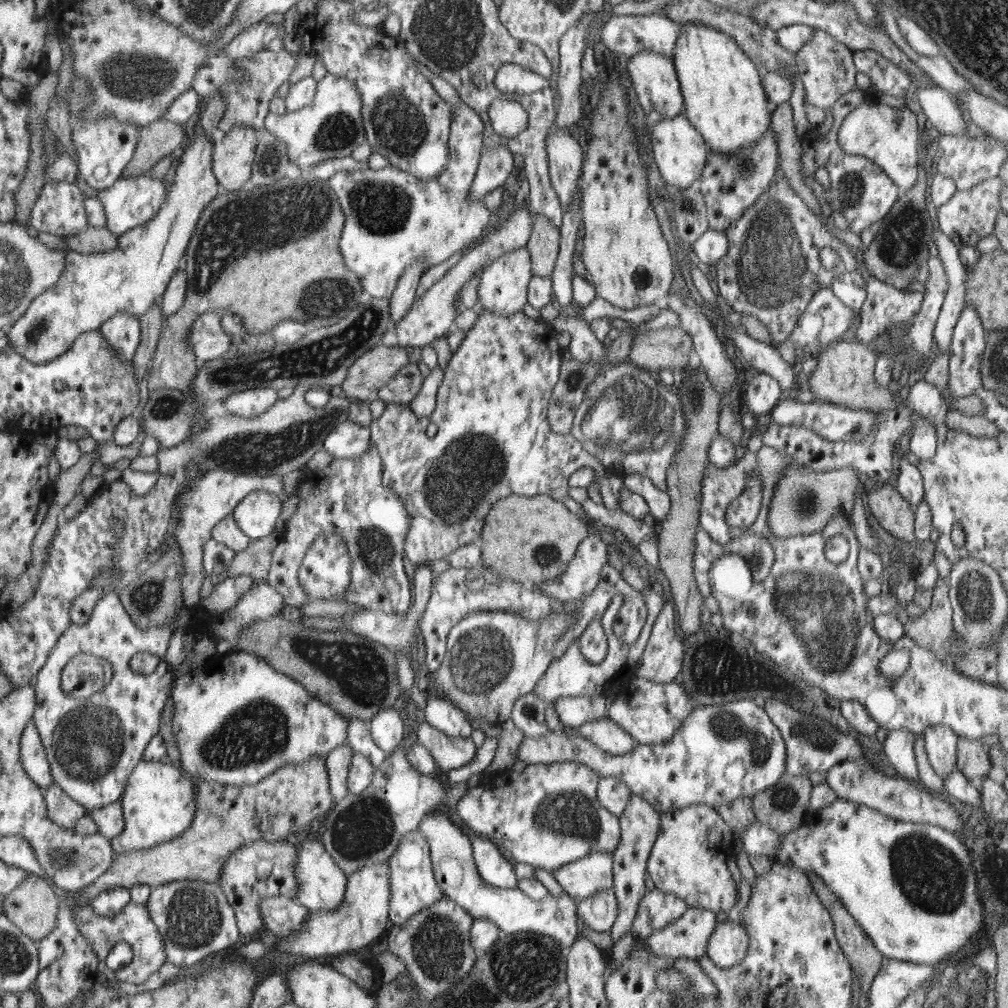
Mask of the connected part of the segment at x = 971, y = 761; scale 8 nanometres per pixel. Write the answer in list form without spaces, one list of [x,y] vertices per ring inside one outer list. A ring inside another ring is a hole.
[[[957,738],[956,768],[961,771],[970,782],[983,782],[989,777],[989,770],[993,767],[988,750],[980,741]]]

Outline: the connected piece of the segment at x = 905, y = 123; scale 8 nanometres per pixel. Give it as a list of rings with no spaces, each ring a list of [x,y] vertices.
[[[866,92],[866,100],[862,105],[858,105],[854,111],[850,112],[843,120],[840,130],[838,130],[838,144],[842,147],[842,151],[850,156],[865,156],[876,163],[887,175],[894,181],[900,192],[906,192],[914,186],[920,175],[920,124],[919,117],[914,115],[908,108],[894,108],[882,105],[878,102],[877,97]]]

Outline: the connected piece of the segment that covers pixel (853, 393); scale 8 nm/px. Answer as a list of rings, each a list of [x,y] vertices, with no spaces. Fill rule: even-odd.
[[[858,339],[848,341],[835,341],[829,344],[823,352],[816,355],[818,365],[812,372],[808,384],[814,398],[821,402],[827,402],[849,409],[881,410],[886,412],[902,406],[896,395],[886,391],[880,386],[874,377],[877,357],[868,343]]]

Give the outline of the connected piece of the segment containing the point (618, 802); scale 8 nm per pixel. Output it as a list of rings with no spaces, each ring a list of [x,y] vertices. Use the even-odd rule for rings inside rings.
[[[601,777],[597,787],[598,800],[611,813],[617,817],[621,817],[625,809],[629,806],[630,799],[633,796],[633,791],[620,778]]]

